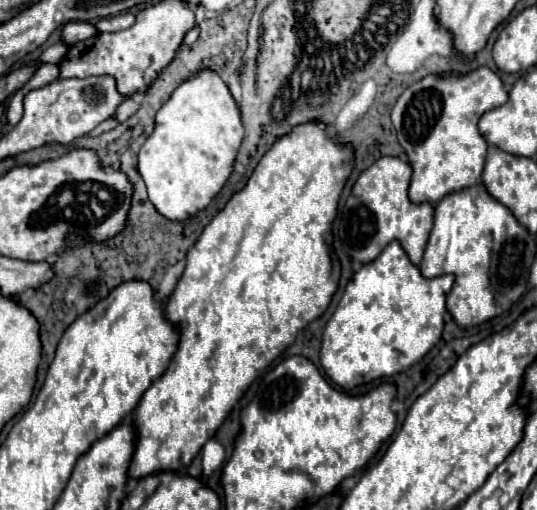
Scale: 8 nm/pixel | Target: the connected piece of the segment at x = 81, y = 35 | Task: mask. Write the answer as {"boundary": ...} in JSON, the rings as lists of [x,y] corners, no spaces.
{"boundary":[[[67,23],[63,27],[63,33],[61,33],[61,43],[63,45],[73,45],[77,41],[85,41],[89,37],[95,37],[97,31],[91,23]]]}

